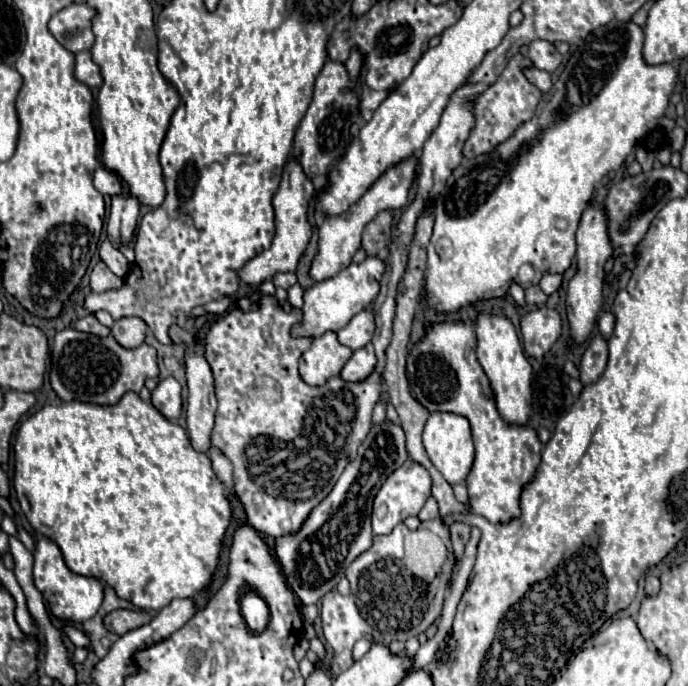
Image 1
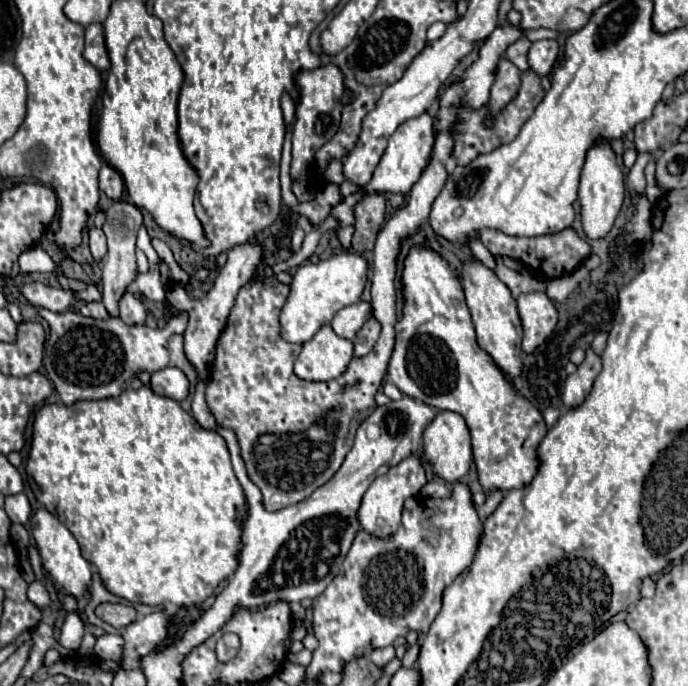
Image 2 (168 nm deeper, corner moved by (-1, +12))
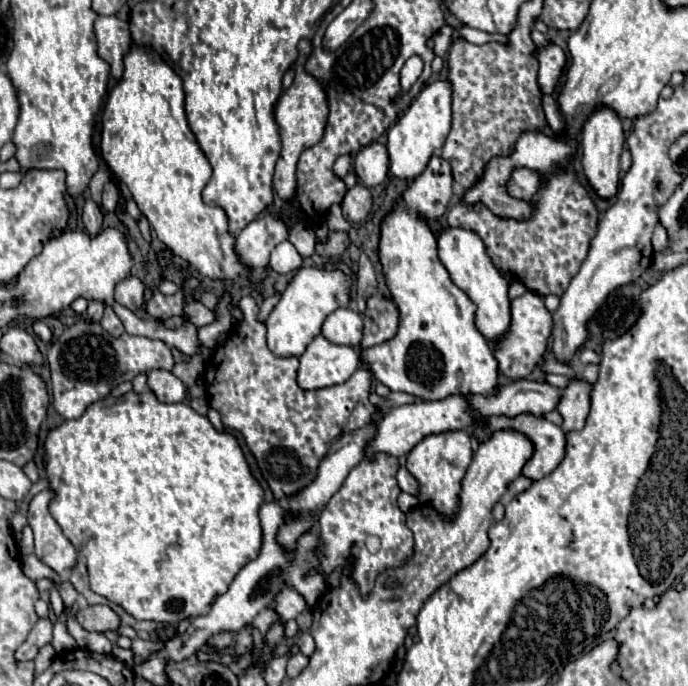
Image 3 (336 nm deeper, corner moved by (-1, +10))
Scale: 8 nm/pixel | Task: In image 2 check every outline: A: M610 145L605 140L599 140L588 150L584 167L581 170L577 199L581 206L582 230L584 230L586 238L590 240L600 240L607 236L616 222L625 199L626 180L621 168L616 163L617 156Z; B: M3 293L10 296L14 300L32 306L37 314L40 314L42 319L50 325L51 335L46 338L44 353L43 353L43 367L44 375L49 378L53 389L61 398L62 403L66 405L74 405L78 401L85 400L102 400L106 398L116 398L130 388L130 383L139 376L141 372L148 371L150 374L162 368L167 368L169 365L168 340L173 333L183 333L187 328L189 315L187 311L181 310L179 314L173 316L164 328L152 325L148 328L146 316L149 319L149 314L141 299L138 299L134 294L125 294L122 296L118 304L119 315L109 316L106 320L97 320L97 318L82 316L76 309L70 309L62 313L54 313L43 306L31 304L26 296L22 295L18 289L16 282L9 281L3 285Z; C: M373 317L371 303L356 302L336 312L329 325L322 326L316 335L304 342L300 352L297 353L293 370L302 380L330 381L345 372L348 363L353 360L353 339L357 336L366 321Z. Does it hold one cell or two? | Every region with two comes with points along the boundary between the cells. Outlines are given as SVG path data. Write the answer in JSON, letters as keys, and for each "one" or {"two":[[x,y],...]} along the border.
{"A":"one","B":{"two":[[119,315],[129,325],[146,323]]},"C":{"two":[[329,324],[339,335],[352,340]]}}

